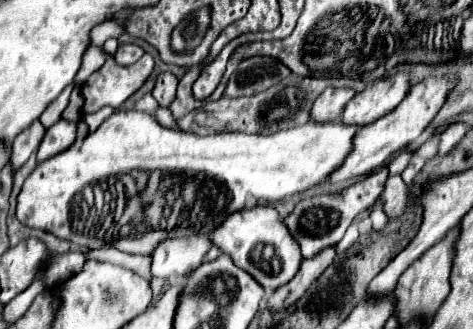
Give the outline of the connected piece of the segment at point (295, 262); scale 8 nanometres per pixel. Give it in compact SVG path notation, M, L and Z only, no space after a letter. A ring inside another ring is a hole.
M254 206L240 210L238 214L230 214L220 228L214 230L210 240L224 252L230 254L236 266L246 270L260 282L264 288L280 288L286 282L290 282L300 264L302 264L302 254L300 254L300 244L296 238L290 234L286 224L280 220L278 212L272 206Z

